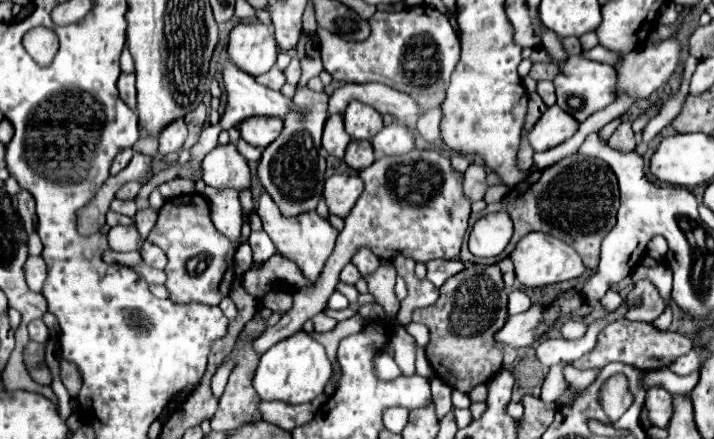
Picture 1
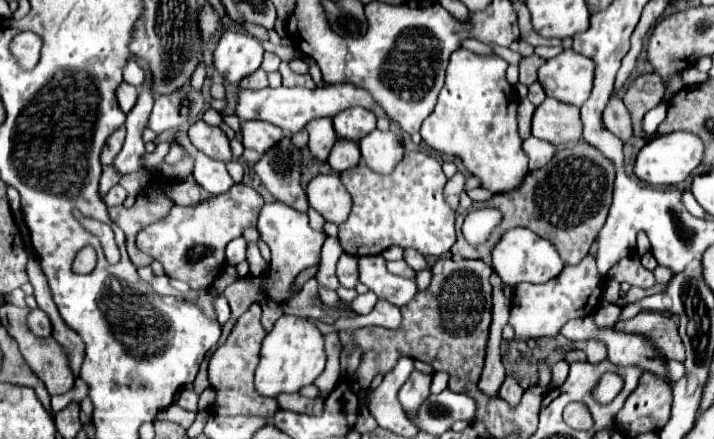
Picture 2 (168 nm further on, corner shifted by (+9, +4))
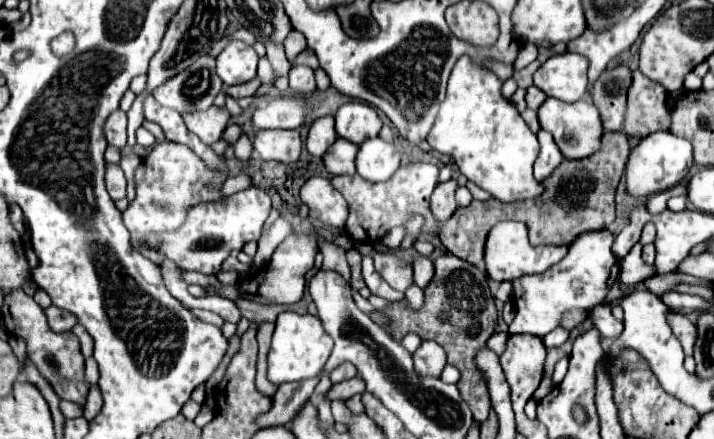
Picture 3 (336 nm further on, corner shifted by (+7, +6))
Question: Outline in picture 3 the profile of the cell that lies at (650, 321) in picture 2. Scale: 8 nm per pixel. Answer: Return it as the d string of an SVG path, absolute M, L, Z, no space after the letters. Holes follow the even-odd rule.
M667 313L667 323L671 325L675 337L681 341L685 355L693 355L693 345L697 339L697 327L681 313Z

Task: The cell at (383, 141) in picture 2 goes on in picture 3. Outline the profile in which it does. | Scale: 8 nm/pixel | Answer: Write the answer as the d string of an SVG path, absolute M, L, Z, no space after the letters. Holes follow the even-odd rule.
M381 137L365 141L359 147L355 161L357 173L373 183L387 181L399 169L399 163L401 163L401 153L397 151L397 147L385 143Z

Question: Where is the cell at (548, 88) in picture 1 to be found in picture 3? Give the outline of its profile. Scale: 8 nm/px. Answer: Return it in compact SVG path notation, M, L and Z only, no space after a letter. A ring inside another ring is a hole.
M529 87L529 89L527 89L525 101L527 101L527 107L529 107L529 109L537 111L537 109L543 105L545 99L547 99L547 95L545 95L541 89L537 89L537 87Z

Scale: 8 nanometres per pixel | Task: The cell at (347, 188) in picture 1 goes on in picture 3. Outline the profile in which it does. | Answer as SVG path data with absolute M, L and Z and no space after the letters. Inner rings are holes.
M311 177L301 187L301 201L319 213L319 221L327 227L343 229L347 221L347 205L341 193L329 185L325 177Z

